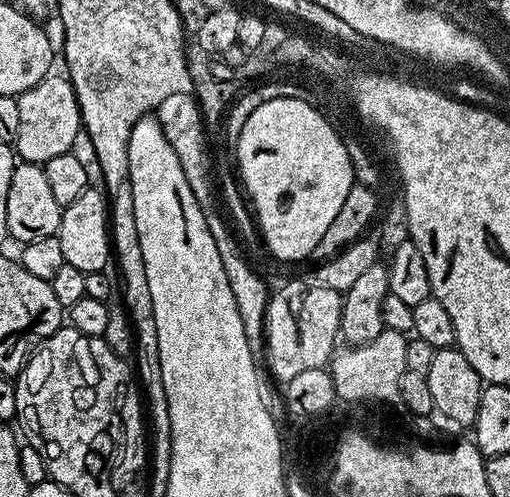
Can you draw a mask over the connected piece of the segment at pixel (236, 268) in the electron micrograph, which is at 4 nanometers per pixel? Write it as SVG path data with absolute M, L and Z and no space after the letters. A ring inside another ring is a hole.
M174 93L172 96L166 97L166 101L162 101L159 107L155 108L154 115L160 121L162 133L166 133L166 141L170 141L174 153L178 153L178 161L182 161L186 181L190 181L190 189L194 189L194 197L198 197L198 205L207 212L208 223L212 227L212 236L218 245L222 265L228 274L230 289L234 289L234 301L238 301L242 329L246 329L246 341L250 341L250 353L257 357L263 356L266 351L266 324L270 294L265 283L265 276L252 271L251 265L244 260L244 255L240 252L241 244L238 242L237 236L230 230L225 216L223 214L220 216L218 212L212 211L216 207L216 199L212 196L212 183L208 180L208 151L204 148L206 128L204 119L200 116L200 107L196 103L196 96L195 94Z

